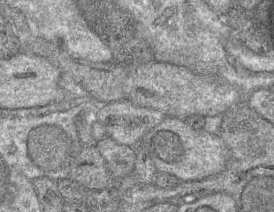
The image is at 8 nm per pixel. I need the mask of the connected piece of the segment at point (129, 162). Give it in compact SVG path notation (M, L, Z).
M109 136L95 143L95 147L105 159L114 183L134 173L136 161L134 147L120 144Z

